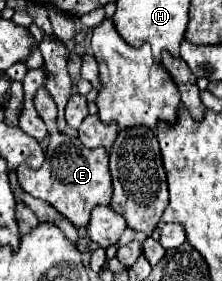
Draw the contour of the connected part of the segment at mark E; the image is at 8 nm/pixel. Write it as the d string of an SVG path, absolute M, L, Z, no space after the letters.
M67 128L65 132L49 134L49 148L45 152L43 166L37 170L33 170L31 166L19 166L17 180L23 192L31 194L33 198L49 202L75 226L85 226L89 222L89 212L97 204L111 202L111 174L107 150L105 148L89 150L81 146L77 132L71 128Z

